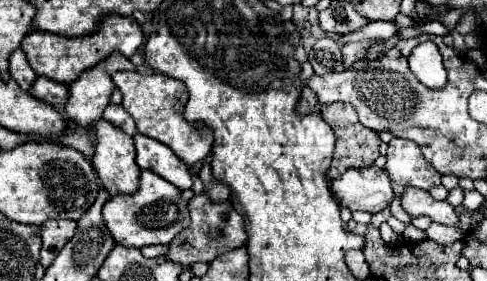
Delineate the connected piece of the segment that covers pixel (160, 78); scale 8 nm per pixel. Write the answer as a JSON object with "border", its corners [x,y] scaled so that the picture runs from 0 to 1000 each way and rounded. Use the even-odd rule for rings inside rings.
{"border":[[[246,253],[230,267],[234,302],[251,324],[251,381],[271,409],[279,452],[292,480],[304,480],[337,516],[345,516],[382,587],[398,587],[419,566],[435,530],[435,466],[411,438],[386,438],[378,423],[378,381],[386,367],[386,317],[374,288],[353,281],[333,260],[292,267],[283,253]]]}

